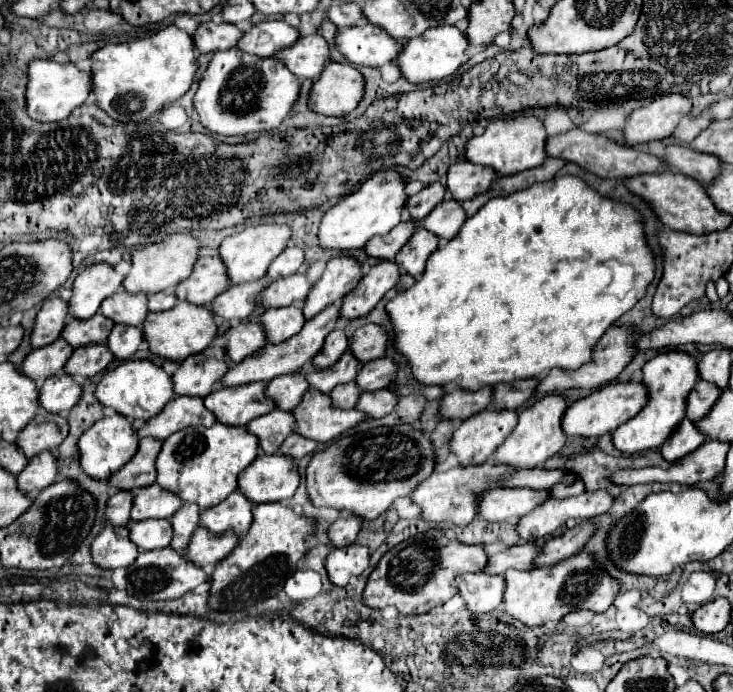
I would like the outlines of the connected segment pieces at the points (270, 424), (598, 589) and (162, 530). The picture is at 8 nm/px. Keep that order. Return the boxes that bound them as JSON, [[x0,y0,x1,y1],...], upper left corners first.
[[244,409,294,455],[504,553,618,627],[128,519,172,551]]

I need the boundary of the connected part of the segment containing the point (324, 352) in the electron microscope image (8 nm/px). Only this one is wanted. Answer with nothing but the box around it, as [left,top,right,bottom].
[312,329,348,369]

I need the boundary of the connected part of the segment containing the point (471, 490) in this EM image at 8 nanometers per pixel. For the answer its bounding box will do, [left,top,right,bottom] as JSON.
[410,461,514,527]

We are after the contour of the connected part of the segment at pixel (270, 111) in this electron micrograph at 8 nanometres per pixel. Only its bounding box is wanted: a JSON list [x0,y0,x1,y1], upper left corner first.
[194,49,300,135]

